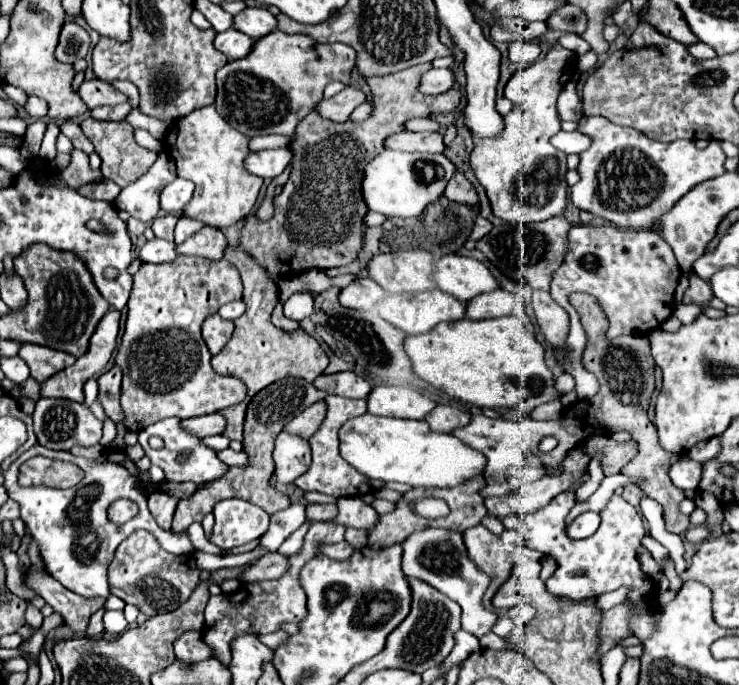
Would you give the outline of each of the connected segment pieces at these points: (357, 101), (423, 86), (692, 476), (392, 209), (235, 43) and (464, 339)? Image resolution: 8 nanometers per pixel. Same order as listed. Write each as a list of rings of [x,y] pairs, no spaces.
[[[346,88],[340,94],[332,96],[332,98],[324,98],[320,100],[320,104],[314,108],[318,116],[324,116],[332,122],[346,122],[350,118],[350,114],[366,100],[362,90],[356,88]]]
[[[428,70],[420,80],[420,92],[424,94],[442,94],[448,92],[454,84],[454,74],[450,70]]]
[[[680,458],[676,464],[670,468],[670,478],[672,482],[682,488],[682,490],[696,490],[702,474],[702,464],[696,464],[690,458]]]
[[[384,150],[376,154],[364,168],[362,196],[368,210],[384,216],[410,218],[422,214],[426,204],[438,200],[446,182],[454,174],[454,164],[444,154],[410,154],[398,150]]]
[[[230,28],[228,32],[220,32],[216,34],[216,40],[214,40],[214,46],[226,54],[228,60],[236,60],[236,58],[244,58],[250,48],[252,48],[254,40],[250,36],[244,36],[242,32]]]
[[[490,318],[490,320],[456,320],[452,324],[438,324],[432,328],[432,332],[420,334],[420,336],[406,336],[404,350],[412,362],[412,370],[432,384],[434,388],[452,392],[452,398],[458,398],[462,402],[476,404],[480,408],[498,408],[498,406],[516,406],[524,412],[530,412],[538,404],[550,402],[560,398],[560,394],[554,390],[552,372],[544,362],[544,348],[536,342],[534,330],[530,320],[526,318],[526,328],[518,328],[514,318]]]

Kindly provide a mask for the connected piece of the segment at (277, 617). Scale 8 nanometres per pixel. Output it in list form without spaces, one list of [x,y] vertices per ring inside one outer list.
[[[314,522],[304,537],[304,545],[300,553],[288,558],[289,568],[284,576],[278,580],[264,580],[254,584],[240,586],[234,594],[220,594],[210,596],[210,602],[206,606],[206,624],[204,624],[204,642],[212,648],[212,654],[216,660],[228,666],[230,662],[230,642],[240,634],[266,634],[280,630],[282,622],[300,622],[306,616],[306,594],[298,584],[298,572],[312,556],[318,554],[318,544],[334,544],[344,540],[346,526],[340,526],[336,522]]]

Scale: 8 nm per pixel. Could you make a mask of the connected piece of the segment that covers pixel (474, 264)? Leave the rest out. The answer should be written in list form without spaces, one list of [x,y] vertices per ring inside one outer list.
[[[458,254],[442,256],[436,262],[434,282],[442,292],[456,296],[460,302],[498,288],[498,282],[482,262]]]

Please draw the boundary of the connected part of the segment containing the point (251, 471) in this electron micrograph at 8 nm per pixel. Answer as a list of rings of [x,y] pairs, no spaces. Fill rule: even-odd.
[[[282,378],[270,386],[266,386],[264,390],[260,390],[248,404],[246,408],[246,418],[244,418],[244,440],[242,440],[242,450],[248,456],[248,464],[244,466],[232,466],[228,468],[228,472],[218,478],[212,480],[208,484],[204,484],[204,488],[198,488],[190,498],[180,500],[174,512],[174,522],[172,528],[176,532],[188,528],[192,522],[202,522],[202,518],[212,512],[214,504],[224,500],[224,498],[240,498],[246,502],[252,502],[260,508],[264,508],[268,514],[280,512],[284,508],[290,506],[290,500],[286,494],[282,494],[280,490],[276,490],[270,484],[270,476],[274,474],[274,462],[272,462],[272,448],[274,448],[274,440],[280,434],[280,430],[284,428],[284,424],[296,416],[296,412],[302,412],[304,408],[324,400],[324,392],[314,388],[310,382],[302,380],[302,378]]]

